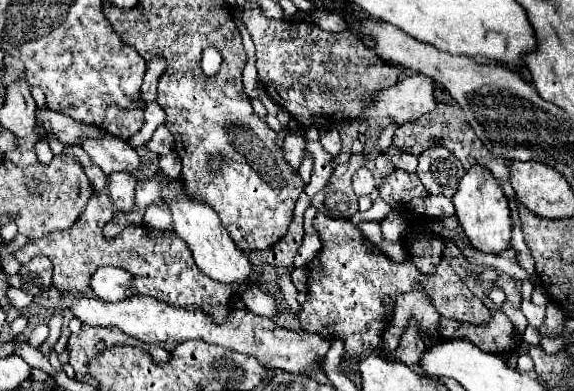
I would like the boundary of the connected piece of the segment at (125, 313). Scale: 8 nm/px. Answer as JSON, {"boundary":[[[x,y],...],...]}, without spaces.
{"boundary":[[[135,295],[135,297],[129,297],[119,303],[105,303],[101,299],[81,297],[75,303],[75,317],[79,317],[81,323],[93,325],[93,327],[119,327],[123,333],[127,333],[139,341],[145,341],[145,343],[161,345],[169,353],[179,343],[183,343],[187,339],[203,339],[213,345],[225,345],[235,351],[253,355],[261,363],[269,365],[271,369],[283,369],[283,371],[299,373],[299,375],[305,375],[305,369],[311,365],[317,367],[321,363],[321,359],[325,357],[325,353],[329,351],[327,339],[323,339],[319,335],[305,333],[305,331],[295,333],[289,329],[281,329],[271,319],[257,317],[247,309],[235,309],[223,325],[217,325],[211,317],[207,317],[199,309],[197,311],[191,307],[177,309],[177,307],[157,301],[155,297],[149,297],[149,295]]]}

